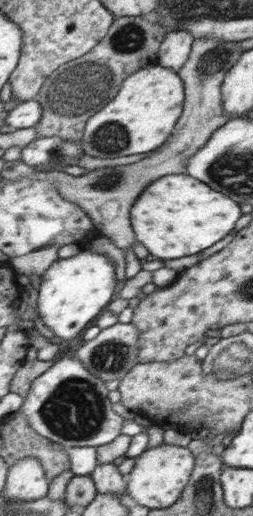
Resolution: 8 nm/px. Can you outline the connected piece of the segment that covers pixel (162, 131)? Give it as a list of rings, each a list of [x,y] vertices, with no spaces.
[[[158,64],[138,71],[118,92],[117,99],[107,104],[87,123],[82,139],[83,149],[92,157],[116,159],[158,150],[169,141],[185,111],[185,81],[179,73]]]

